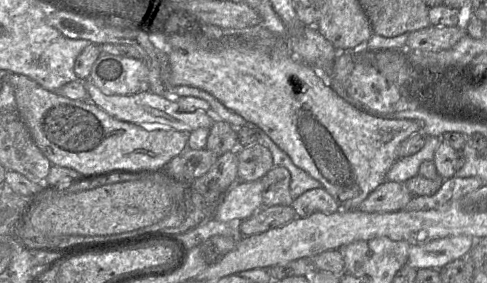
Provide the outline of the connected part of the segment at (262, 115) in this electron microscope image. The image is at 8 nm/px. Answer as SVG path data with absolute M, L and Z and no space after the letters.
M179 24L170 29L165 29L156 34L155 41L160 46L166 44L166 53L171 66L172 85L186 85L199 88L214 96L226 108L242 116L245 120L260 127L283 151L285 151L293 163L317 179L324 189L328 191L340 204L341 209L357 209L358 206L386 180L386 174L397 161L397 150L400 144L409 136L421 130L421 121L414 119L390 119L370 113L357 105L351 104L330 86L325 78L313 66L296 57L279 37L273 35L260 25L259 27L244 28L235 32L226 32L226 36L219 40L213 39L218 34L206 30L204 26L194 24Z

